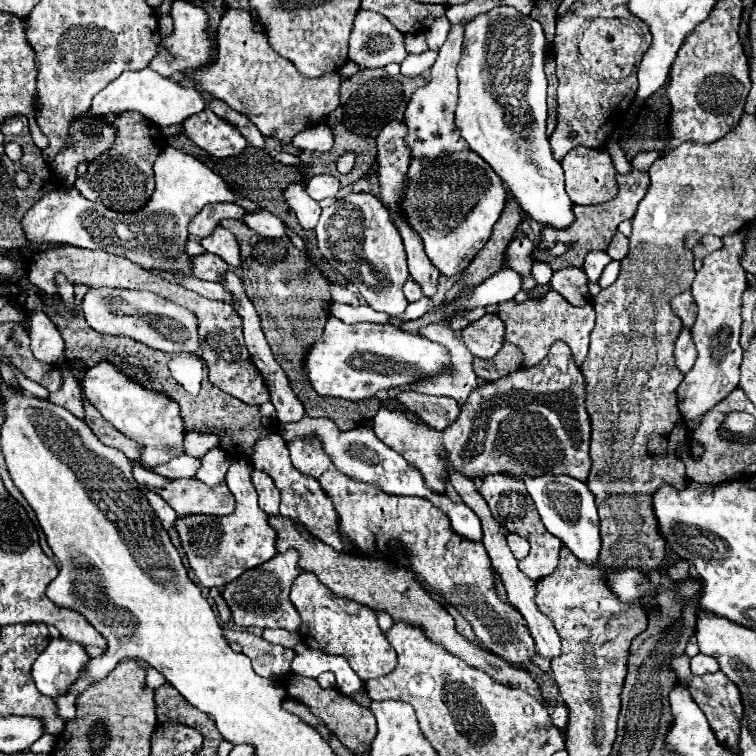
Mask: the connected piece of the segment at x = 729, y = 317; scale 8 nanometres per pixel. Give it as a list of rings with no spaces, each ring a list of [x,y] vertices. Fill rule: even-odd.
[[[746,227],[724,235],[722,249],[704,257],[704,265],[700,267],[692,283],[692,295],[698,305],[698,317],[692,327],[692,339],[696,343],[698,359],[692,371],[684,375],[684,381],[678,387],[678,409],[688,427],[696,423],[708,409],[720,403],[724,395],[736,389],[740,381],[740,363],[742,363],[740,297],[748,289],[746,271],[740,267],[740,255],[744,253],[746,237],[748,237]]]

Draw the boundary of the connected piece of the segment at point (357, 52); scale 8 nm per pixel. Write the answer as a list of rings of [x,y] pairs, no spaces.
[[[358,11],[350,33],[350,59],[360,67],[384,67],[408,57],[404,35],[380,13]]]

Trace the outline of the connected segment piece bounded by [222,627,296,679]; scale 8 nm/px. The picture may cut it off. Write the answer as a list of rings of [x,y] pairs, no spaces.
[[[224,627],[222,635],[228,643],[240,643],[242,653],[246,657],[250,657],[252,667],[256,673],[260,673],[260,677],[276,679],[276,677],[290,673],[292,659],[296,657],[294,649],[288,649],[282,645],[272,645],[272,643],[264,641],[260,635],[248,633],[246,629],[234,631],[230,627]]]

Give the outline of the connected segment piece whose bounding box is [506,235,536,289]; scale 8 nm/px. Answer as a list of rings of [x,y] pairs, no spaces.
[[[518,235],[512,239],[512,243],[508,245],[508,267],[518,271],[524,281],[522,281],[522,289],[534,289],[536,281],[530,277],[530,269],[532,269],[532,259],[530,259],[530,251],[532,251],[532,243],[530,239],[526,239],[524,235]]]

